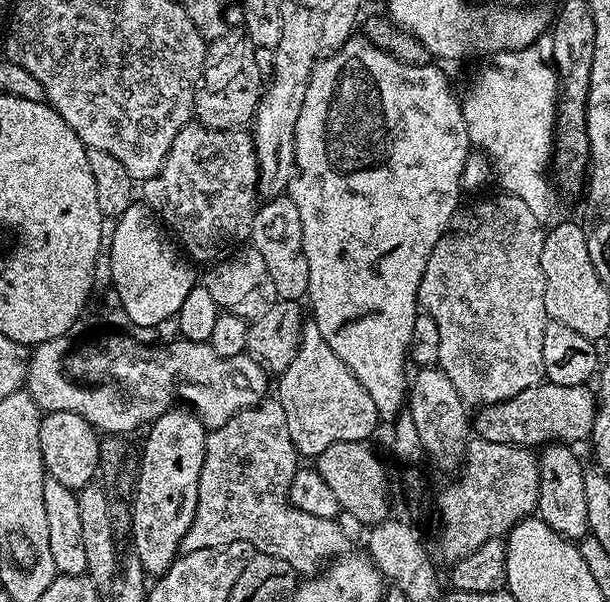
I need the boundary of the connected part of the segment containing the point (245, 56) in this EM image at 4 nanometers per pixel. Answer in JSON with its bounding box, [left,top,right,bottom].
[193,31,263,129]

